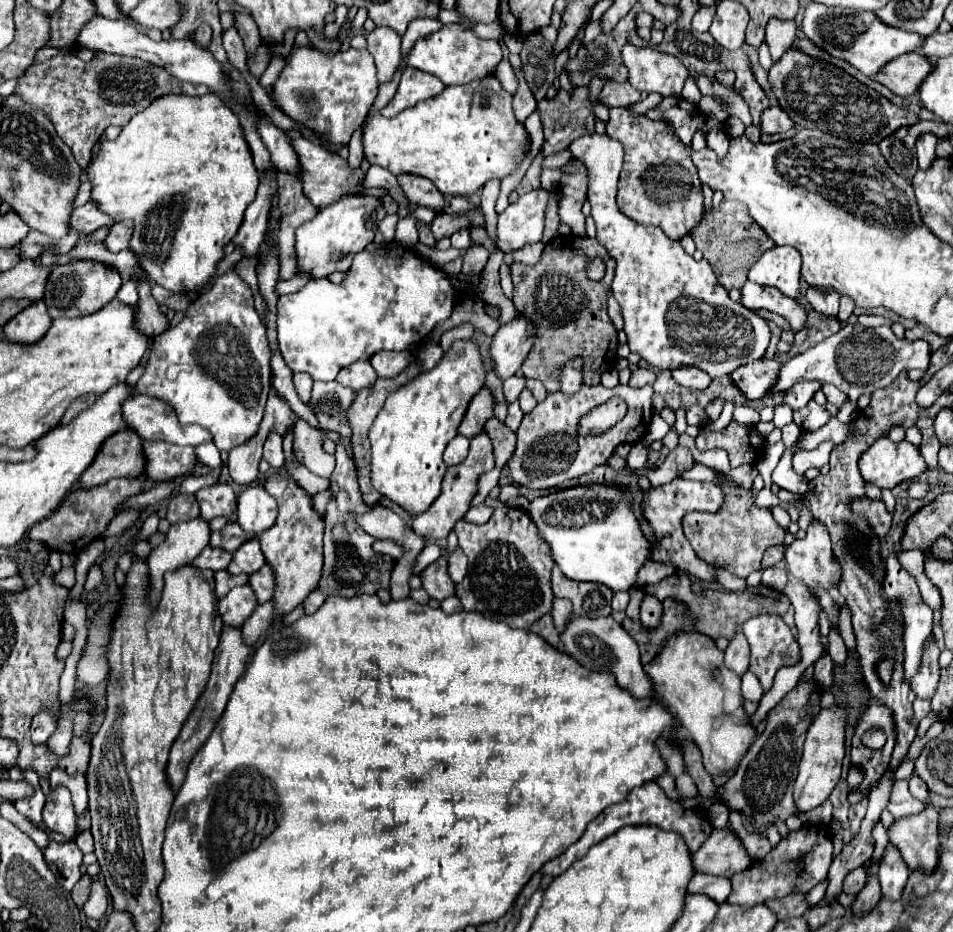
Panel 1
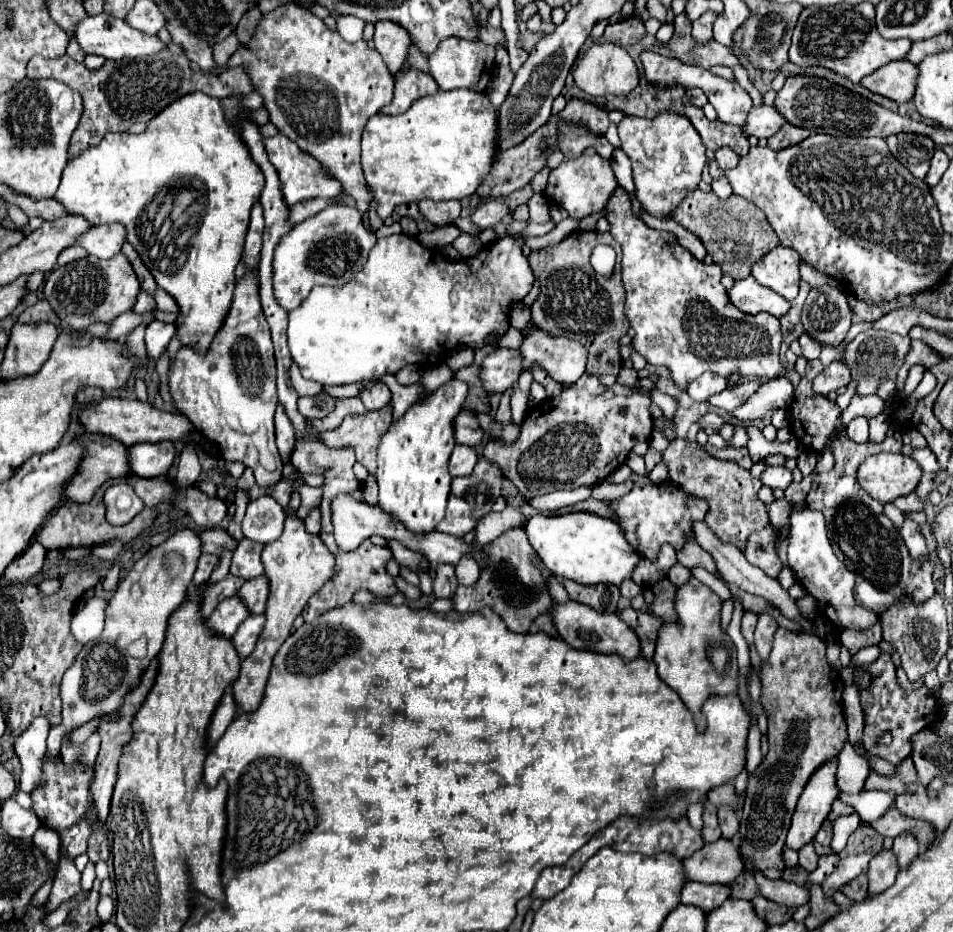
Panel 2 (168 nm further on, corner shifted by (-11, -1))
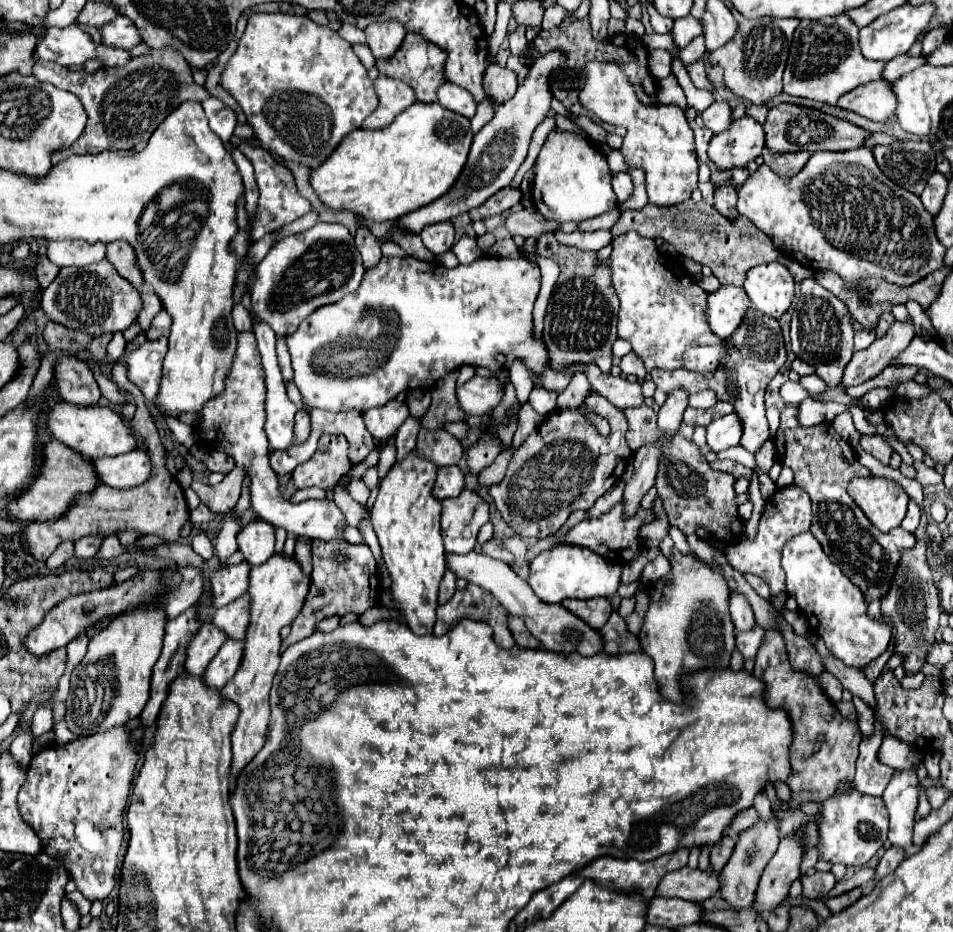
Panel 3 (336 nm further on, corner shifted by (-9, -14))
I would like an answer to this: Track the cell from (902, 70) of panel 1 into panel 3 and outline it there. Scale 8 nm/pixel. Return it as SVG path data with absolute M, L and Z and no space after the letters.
M884 79L870 81L862 87L852 89L838 99L836 107L858 113L870 121L884 123L888 119L894 119L894 95L890 95L890 83Z

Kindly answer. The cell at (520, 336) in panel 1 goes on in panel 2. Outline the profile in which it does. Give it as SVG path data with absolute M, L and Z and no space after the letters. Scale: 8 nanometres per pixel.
M496 348L482 362L480 378L486 392L504 392L518 382L522 372L522 356L520 350L512 348Z

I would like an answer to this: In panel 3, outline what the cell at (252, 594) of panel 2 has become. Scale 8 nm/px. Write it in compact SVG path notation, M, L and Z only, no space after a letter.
M246 595L234 599L226 607L218 609L212 617L212 623L226 633L228 639L244 639L246 637L246 623L250 617L250 603Z

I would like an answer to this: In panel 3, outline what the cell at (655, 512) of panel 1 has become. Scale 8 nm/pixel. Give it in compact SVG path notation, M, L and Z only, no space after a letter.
M616 503L608 513L600 515L600 517L588 517L582 523L574 525L566 533L564 543L586 547L586 549L602 555L608 561L622 561L622 559L626 561L626 559L630 559L630 551L634 553L638 549L638 529L640 529L640 525L648 523L652 519L654 517L644 509L640 509L638 515L634 515L634 519L622 519L622 503Z

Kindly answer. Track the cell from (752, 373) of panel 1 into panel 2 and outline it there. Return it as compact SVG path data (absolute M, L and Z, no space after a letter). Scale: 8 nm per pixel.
M750 380L750 382L734 384L734 386L722 390L720 394L708 398L708 402L718 406L718 408L724 408L724 410L736 410L738 406L742 406L760 388L760 384L762 384L760 380Z

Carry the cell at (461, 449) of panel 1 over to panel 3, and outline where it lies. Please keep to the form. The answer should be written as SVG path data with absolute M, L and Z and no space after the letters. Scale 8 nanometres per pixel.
M454 465L454 467L442 467L436 473L434 481L434 491L432 495L436 499L446 499L446 497L456 497L464 489L464 473Z

